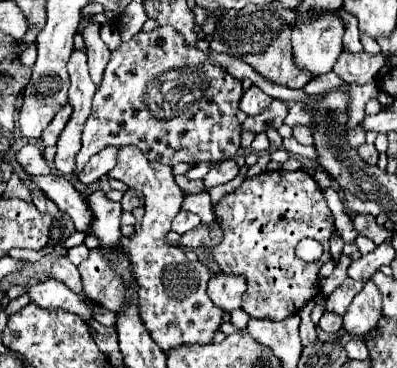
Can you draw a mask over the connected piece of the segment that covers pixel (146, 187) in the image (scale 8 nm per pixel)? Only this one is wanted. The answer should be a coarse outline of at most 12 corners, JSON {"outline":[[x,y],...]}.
{"outline":[[136,146],[108,176],[146,196],[124,238],[140,318],[164,352],[212,342],[210,270],[166,238],[184,200]]}

